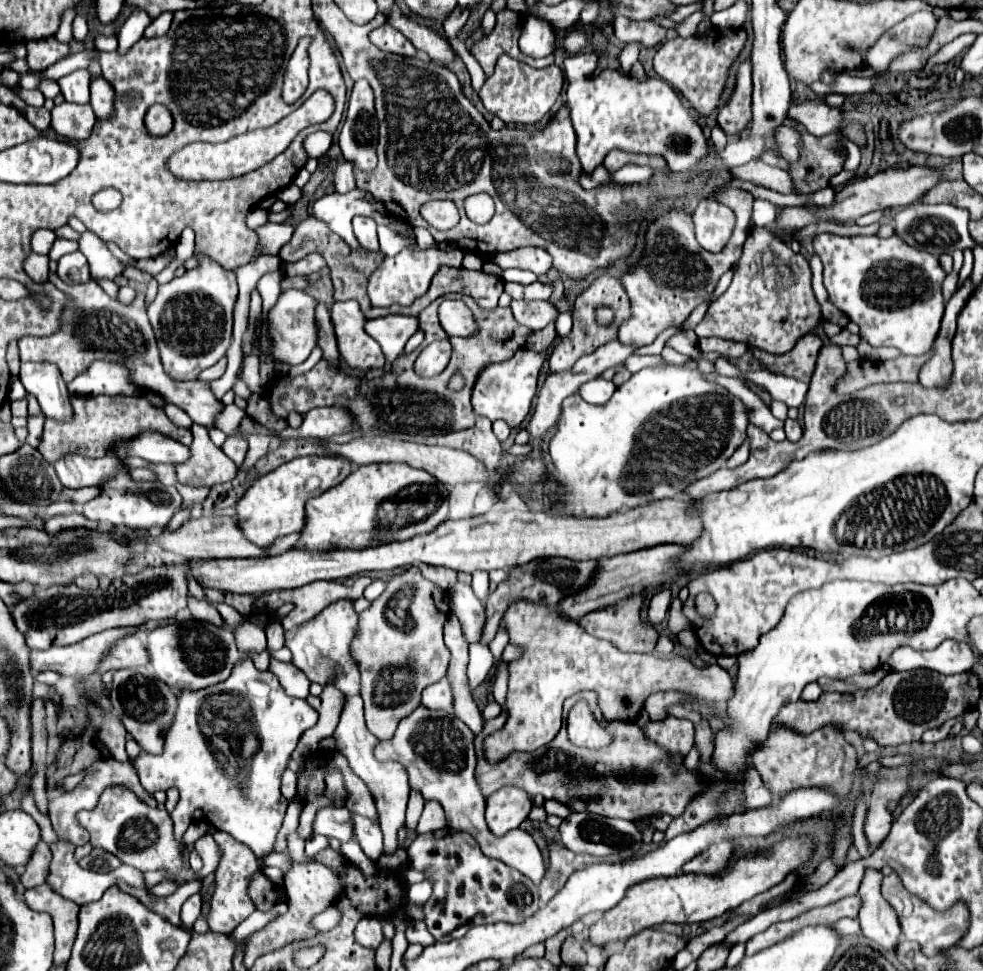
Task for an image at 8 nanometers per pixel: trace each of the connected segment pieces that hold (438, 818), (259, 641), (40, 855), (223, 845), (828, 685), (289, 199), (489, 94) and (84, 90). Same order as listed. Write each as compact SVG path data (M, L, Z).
M426 801L424 811L422 811L422 817L418 821L418 833L440 829L444 823L446 823L446 817L444 817L442 805L438 805L434 801Z
M244 621L238 629L234 629L234 635L242 651L264 651L266 649L266 635L260 625Z
M38 843L28 865L26 865L26 871L22 873L20 881L26 889L30 887L38 887L46 881L46 875L48 875L48 863L50 863L50 849L46 843Z
M214 831L212 837L218 843L218 847L222 849L222 861L220 861L220 867L214 877L216 887L214 887L214 895L212 895L212 909L208 915L208 925L224 925L222 933L232 933L232 929L236 925L240 925L256 909L254 901L248 895L248 883L250 883L250 877L254 873L260 873L262 867L260 867L258 857L254 857L246 845L242 845L228 833Z
M876 669L872 673L866 673L866 675L856 675L856 677L850 677L850 679L844 679L844 681L834 681L834 679L818 679L818 685L822 687L822 691L838 691L838 693L854 693L858 689L870 689L874 687L878 681L882 681L886 677L888 671L884 669Z
M290 183L288 187L280 189L280 191L276 193L276 197L278 197L278 199L282 199L286 205L292 205L292 203L296 203L296 201L302 197L302 191L300 191L294 183Z
M502 55L496 63L494 75L490 75L482 89L480 89L480 99L484 107L500 117L504 123L522 123L522 125L532 125L538 123L556 103L560 91L564 85L564 73L560 67L550 65L544 69L532 69L526 63L520 63L508 55Z
M80 69L80 71L74 71L62 79L58 79L58 85L62 89L62 95L66 101L70 103L78 103L78 105L84 105L84 103L90 103L90 73L86 69Z

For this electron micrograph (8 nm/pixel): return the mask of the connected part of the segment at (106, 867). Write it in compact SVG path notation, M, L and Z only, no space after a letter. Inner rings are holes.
M92 849L90 855L80 859L80 865L98 873L106 873L106 871L114 871L116 867L120 867L122 861L104 849Z

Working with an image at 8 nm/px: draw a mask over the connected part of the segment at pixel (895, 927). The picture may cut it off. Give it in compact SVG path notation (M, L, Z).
M874 869L866 871L858 891L862 897L858 921L862 927L862 935L866 939L874 941L882 951L894 953L902 939L902 933L894 909L890 909L880 895L880 881L882 881L880 871Z

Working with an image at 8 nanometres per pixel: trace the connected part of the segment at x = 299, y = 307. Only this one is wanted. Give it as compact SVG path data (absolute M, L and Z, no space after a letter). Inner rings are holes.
M288 289L284 291L276 305L268 311L266 321L260 321L260 333L252 339L252 349L258 355L268 355L274 363L286 363L286 365L298 365L304 363L310 355L310 351L316 347L316 321L314 321L314 307L316 301L300 291L300 289ZM264 325L268 327L268 333L264 331Z

